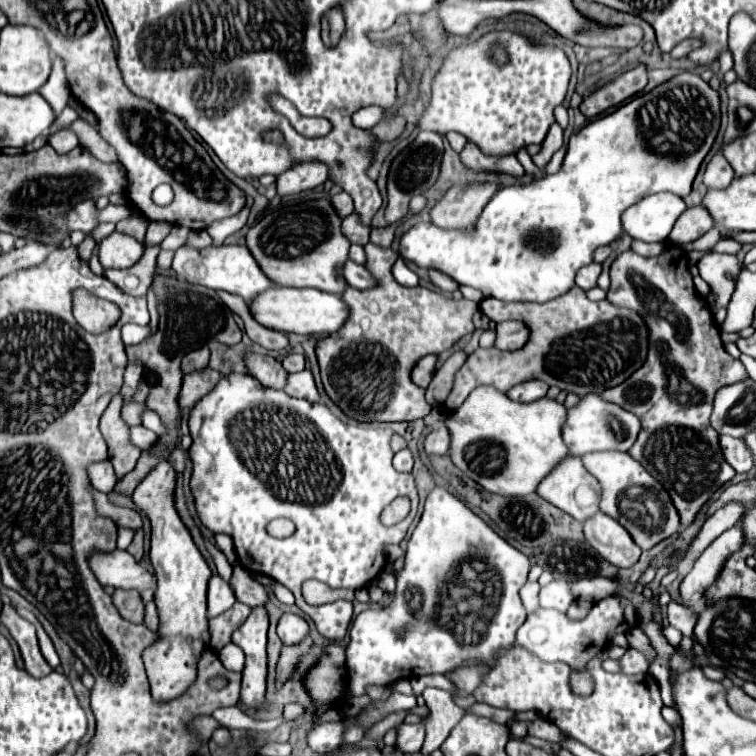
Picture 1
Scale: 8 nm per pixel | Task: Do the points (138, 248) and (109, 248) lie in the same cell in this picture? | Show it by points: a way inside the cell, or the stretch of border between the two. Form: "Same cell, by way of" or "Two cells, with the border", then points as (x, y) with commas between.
Same cell, by way of (124, 246)

